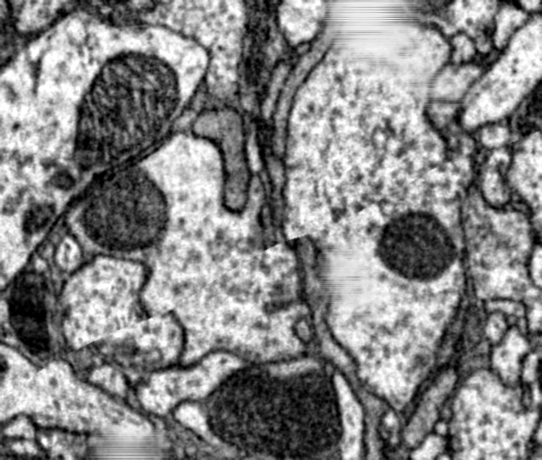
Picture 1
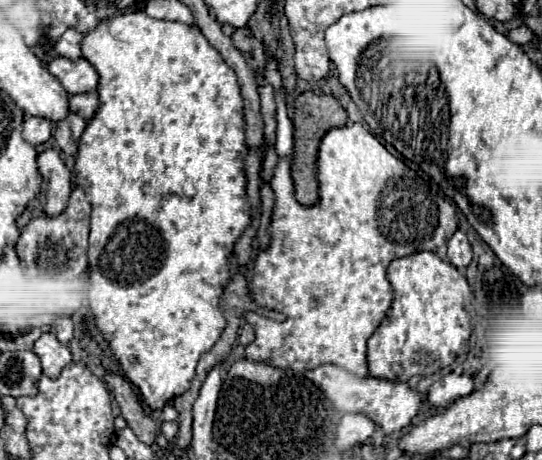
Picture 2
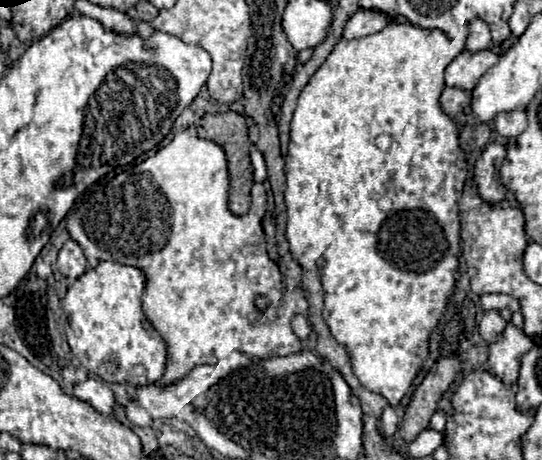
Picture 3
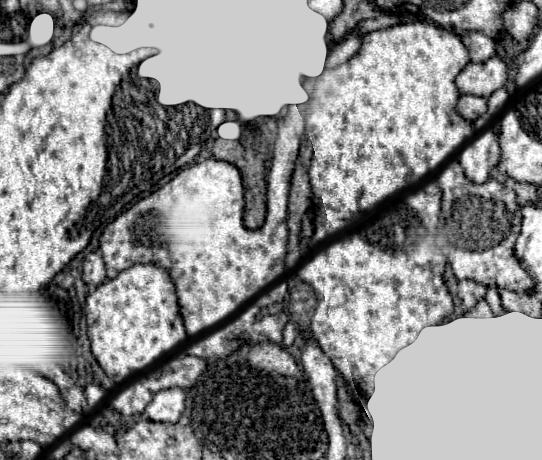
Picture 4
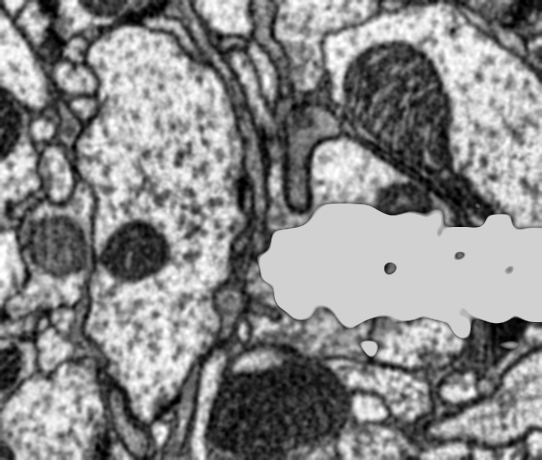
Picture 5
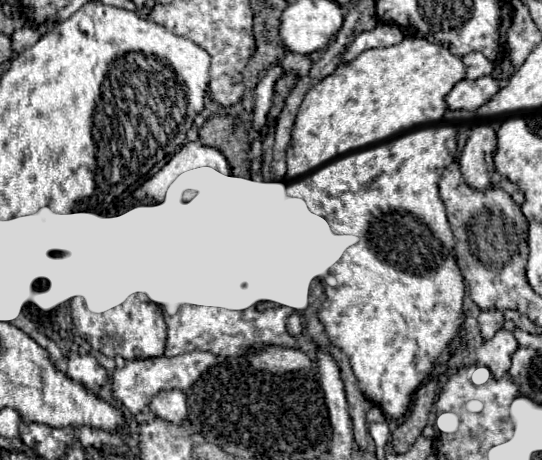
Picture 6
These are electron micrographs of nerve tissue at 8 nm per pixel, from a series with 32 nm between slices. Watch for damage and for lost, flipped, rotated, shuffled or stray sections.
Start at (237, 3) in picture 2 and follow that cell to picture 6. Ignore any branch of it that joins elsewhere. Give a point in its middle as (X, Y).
(310, 24)

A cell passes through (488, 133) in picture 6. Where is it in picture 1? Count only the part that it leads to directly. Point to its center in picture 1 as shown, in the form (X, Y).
(492, 183)

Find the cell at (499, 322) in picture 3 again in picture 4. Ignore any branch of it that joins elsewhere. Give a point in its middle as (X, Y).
(469, 292)

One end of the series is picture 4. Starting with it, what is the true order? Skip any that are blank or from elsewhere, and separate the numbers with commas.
4, 5, 6, 2, 1, 3

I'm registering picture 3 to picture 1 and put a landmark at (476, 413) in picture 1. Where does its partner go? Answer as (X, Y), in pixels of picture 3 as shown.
(472, 409)

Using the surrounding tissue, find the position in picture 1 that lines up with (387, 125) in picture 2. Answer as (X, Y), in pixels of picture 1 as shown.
(149, 135)

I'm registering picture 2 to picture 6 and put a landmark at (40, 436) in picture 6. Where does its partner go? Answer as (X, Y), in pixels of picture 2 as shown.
(504, 450)

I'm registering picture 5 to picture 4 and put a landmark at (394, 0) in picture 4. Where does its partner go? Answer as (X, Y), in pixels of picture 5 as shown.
(147, 2)

